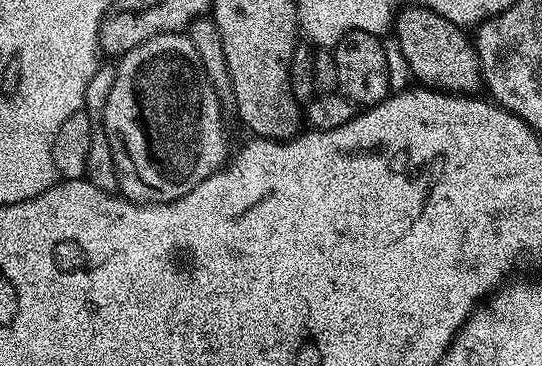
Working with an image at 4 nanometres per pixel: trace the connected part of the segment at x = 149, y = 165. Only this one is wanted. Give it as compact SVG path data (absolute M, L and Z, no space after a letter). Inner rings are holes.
M182 32L162 33L124 53L115 71L113 91L109 91L102 123L117 167L118 192L128 201L160 205L189 195L197 183L224 168L229 152L222 108L210 79L203 73L199 52L190 36Z

